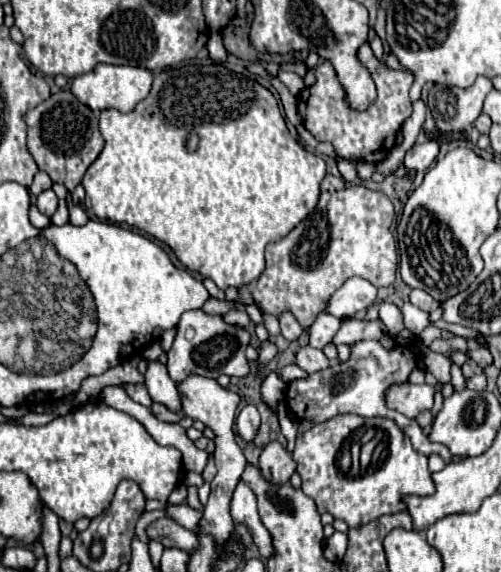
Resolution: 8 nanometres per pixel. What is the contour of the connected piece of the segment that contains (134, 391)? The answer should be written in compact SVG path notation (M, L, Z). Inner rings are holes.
M138 385L138 387L126 387L126 393L128 393L134 401L138 401L140 405L146 405L146 407L150 407L150 405L152 405L152 399L150 398L145 385Z

